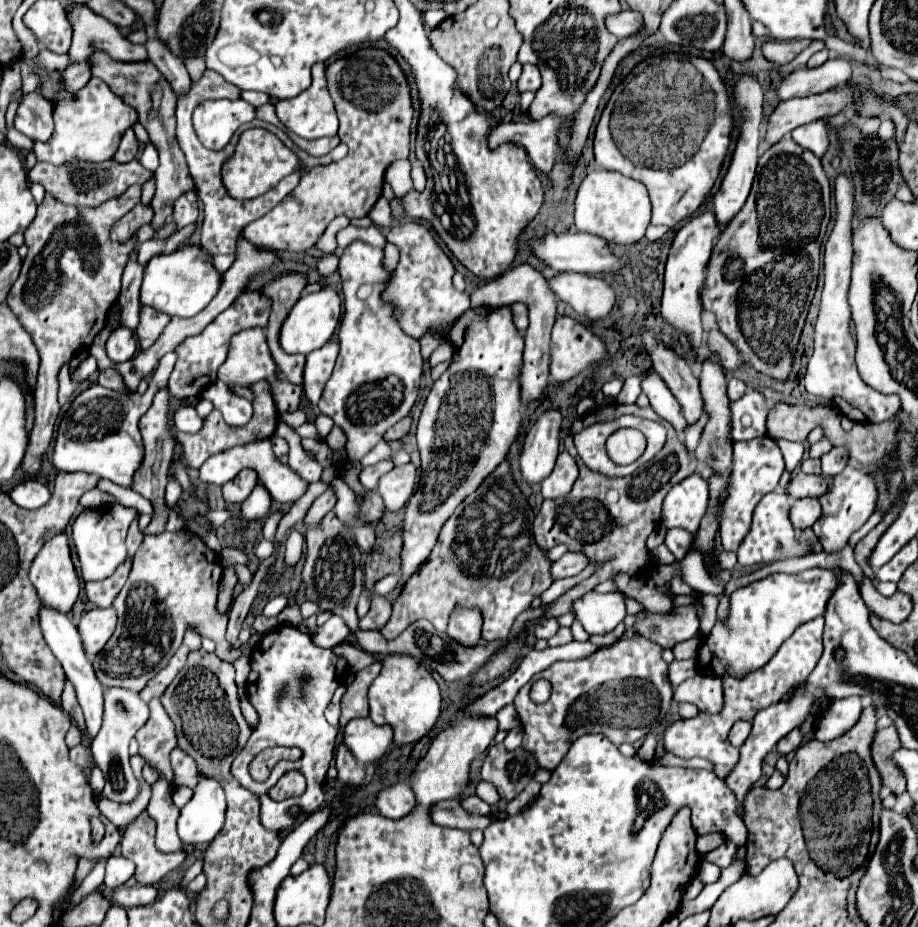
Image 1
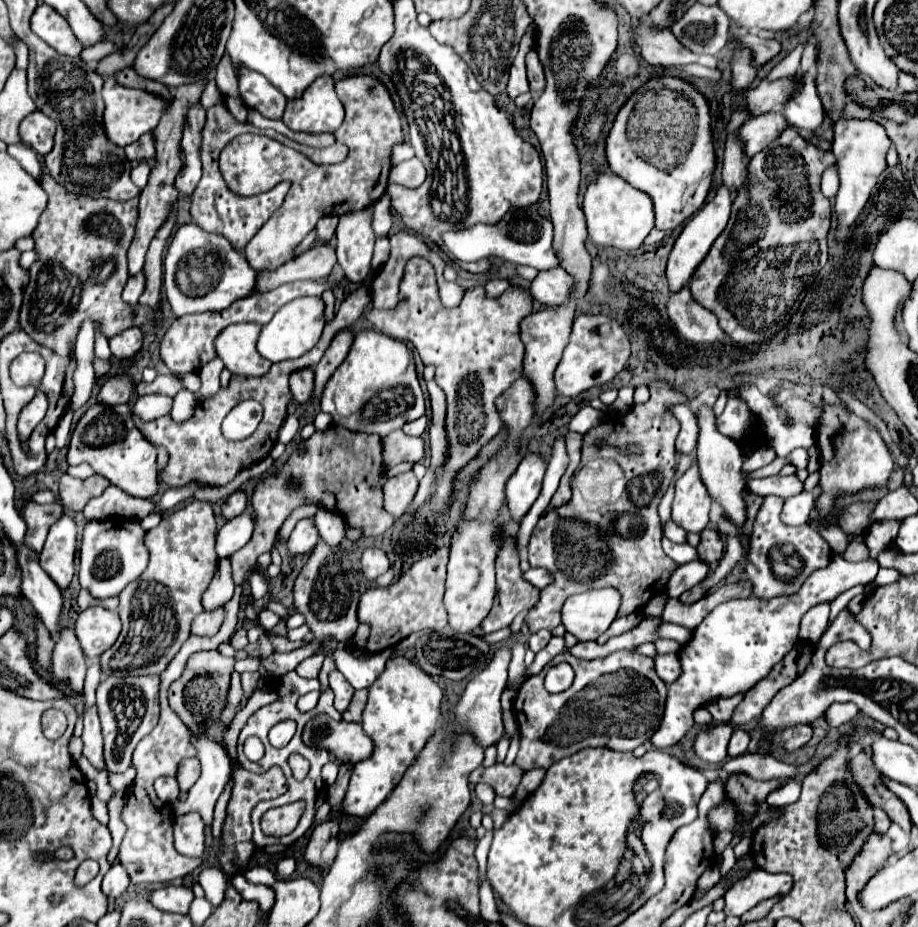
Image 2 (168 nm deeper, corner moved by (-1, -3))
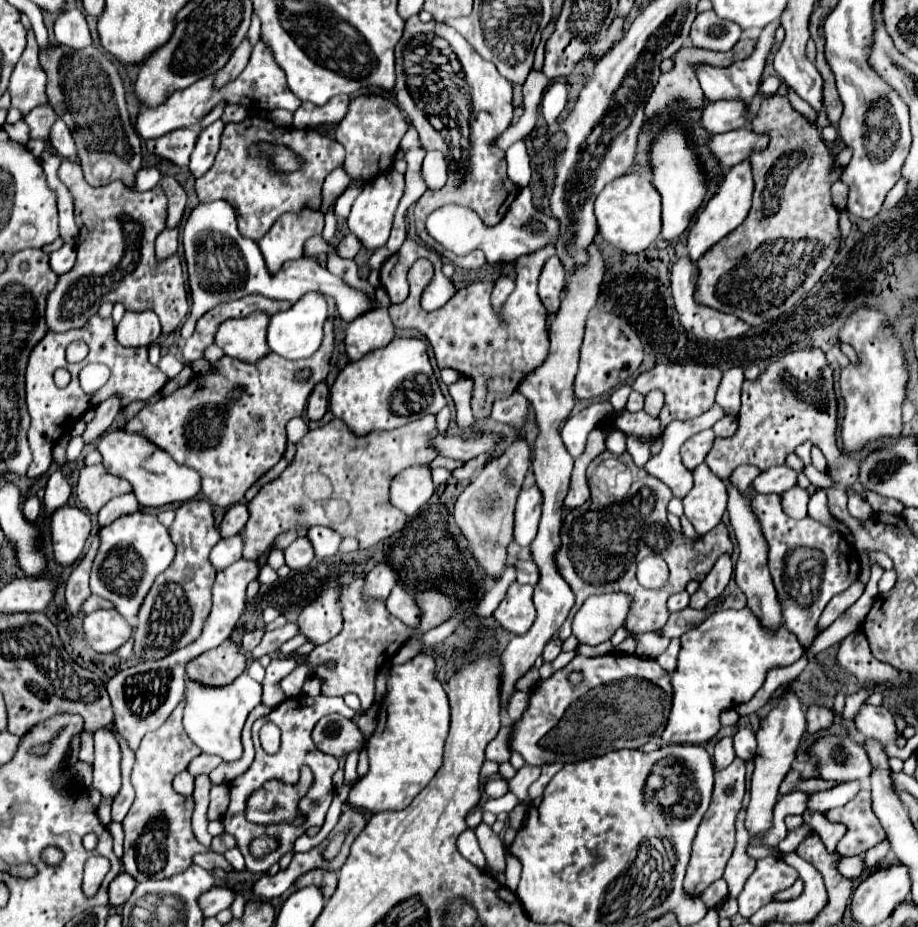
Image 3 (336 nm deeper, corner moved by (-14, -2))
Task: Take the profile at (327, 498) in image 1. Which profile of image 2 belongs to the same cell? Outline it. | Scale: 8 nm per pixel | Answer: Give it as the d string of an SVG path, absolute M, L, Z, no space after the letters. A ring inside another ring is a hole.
M302 519L294 527L286 545L288 545L288 553L298 557L310 553L316 543L318 543L318 535L314 535L314 527L310 527L310 519Z

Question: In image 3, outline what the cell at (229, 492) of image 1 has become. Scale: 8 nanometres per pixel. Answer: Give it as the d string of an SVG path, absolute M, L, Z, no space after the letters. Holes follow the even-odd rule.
M235 504L227 510L219 530L221 530L221 536L227 538L227 536L233 536L233 534L239 534L243 530L243 526L247 524L247 518L249 518L249 508L247 504Z

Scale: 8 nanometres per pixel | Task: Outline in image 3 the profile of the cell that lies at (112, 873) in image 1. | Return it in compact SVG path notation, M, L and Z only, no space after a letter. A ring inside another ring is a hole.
M121 872L111 884L109 884L109 902L111 906L121 906L129 900L129 896L133 894L137 882L135 878L131 878L127 872Z

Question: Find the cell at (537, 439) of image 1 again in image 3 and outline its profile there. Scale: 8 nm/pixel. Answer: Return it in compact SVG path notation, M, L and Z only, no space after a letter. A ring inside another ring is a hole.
M529 486L523 488L517 496L517 510L515 510L515 542L519 546L529 546L537 534L537 524L541 518L539 510L539 488Z

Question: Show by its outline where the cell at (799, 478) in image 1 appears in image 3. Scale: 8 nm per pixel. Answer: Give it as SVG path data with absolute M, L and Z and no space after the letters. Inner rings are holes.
M775 466L759 474L755 478L753 488L759 494L783 494L785 490L791 490L797 486L797 472L789 466Z

